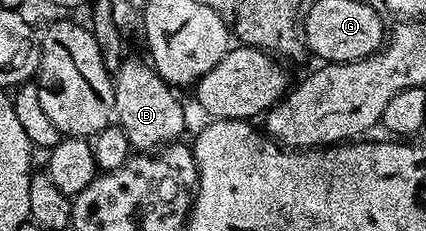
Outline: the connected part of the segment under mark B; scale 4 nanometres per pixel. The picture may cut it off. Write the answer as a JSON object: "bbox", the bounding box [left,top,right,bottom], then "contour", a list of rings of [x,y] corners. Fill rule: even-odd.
{"bbox":[114,58,184,150],"contour":[[[126,58],[114,75],[115,119],[136,150],[159,150],[181,139],[184,132],[184,108],[171,84],[165,82],[151,63]]]}

